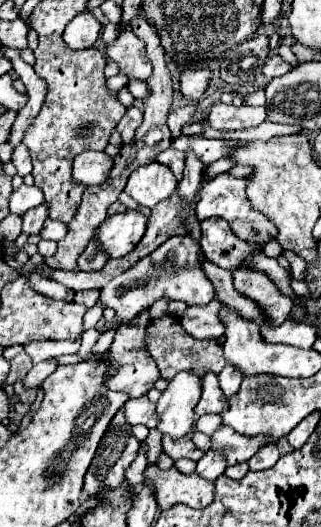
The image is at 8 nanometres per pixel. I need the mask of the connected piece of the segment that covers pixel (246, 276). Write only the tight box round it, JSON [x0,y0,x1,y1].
[233,266,293,324]

